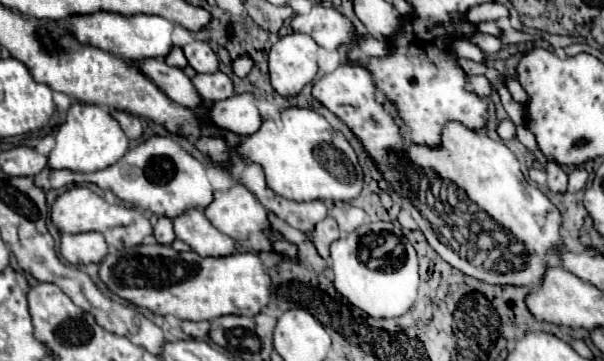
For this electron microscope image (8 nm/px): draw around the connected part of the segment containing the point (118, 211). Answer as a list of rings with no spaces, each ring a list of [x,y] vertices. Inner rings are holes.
[[[75,185],[55,199],[55,203],[51,205],[51,221],[61,233],[85,233],[85,231],[103,233],[111,249],[129,249],[141,245],[143,239],[153,233],[149,219],[143,215],[139,207],[109,205],[103,197],[99,197],[95,191],[83,185]]]

